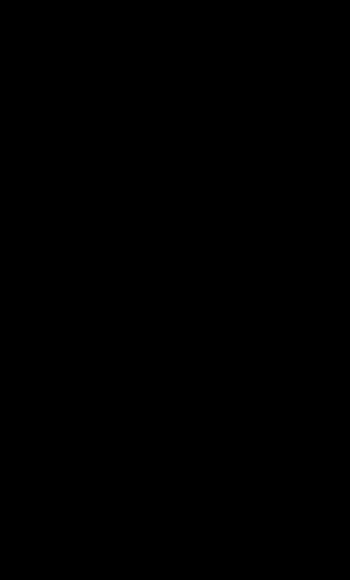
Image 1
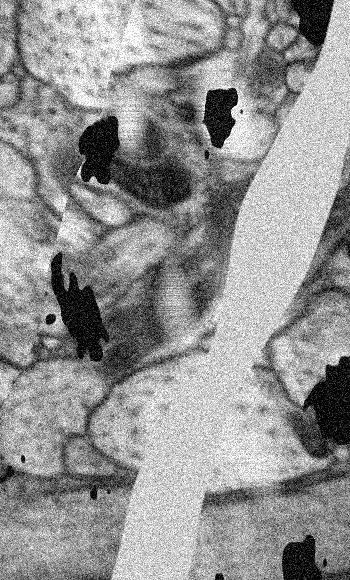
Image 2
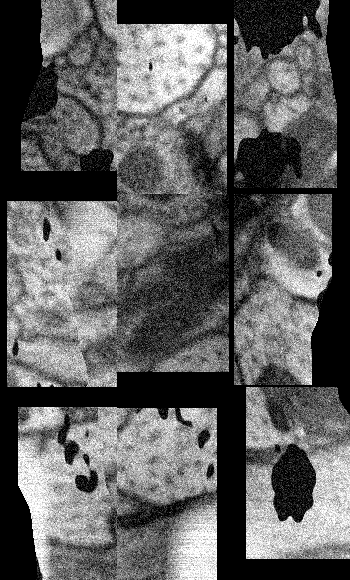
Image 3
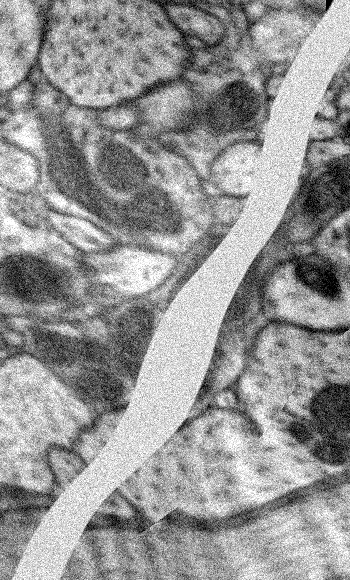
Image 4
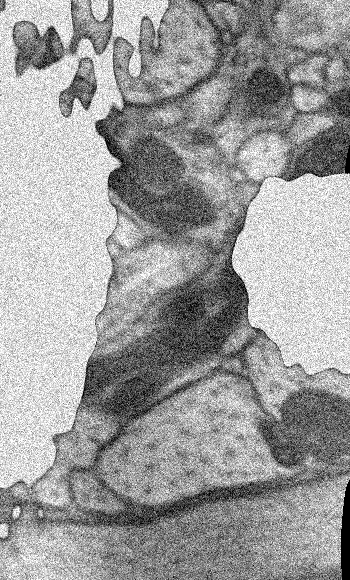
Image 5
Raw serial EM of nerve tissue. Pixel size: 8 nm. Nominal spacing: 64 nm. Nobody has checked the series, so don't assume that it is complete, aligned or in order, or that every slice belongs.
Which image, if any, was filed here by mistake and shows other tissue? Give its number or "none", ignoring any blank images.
none

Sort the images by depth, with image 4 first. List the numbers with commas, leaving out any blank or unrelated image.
4, 5, 2, 3

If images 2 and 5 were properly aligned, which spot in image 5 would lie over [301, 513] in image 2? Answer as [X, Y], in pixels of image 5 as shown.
[266, 517]

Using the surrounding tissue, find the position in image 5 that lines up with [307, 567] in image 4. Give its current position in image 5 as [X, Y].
[247, 564]

